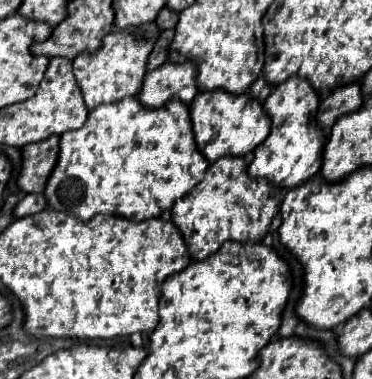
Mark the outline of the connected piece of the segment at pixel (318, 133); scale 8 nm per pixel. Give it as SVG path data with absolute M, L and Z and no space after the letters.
M286 80L286 84L278 84L272 94L264 100L264 110L272 116L272 130L268 138L254 150L254 160L248 166L248 174L252 178L268 178L276 186L294 188L304 184L322 168L322 148L326 144L326 130L314 124L314 112L318 112L320 96L310 88L308 80Z

